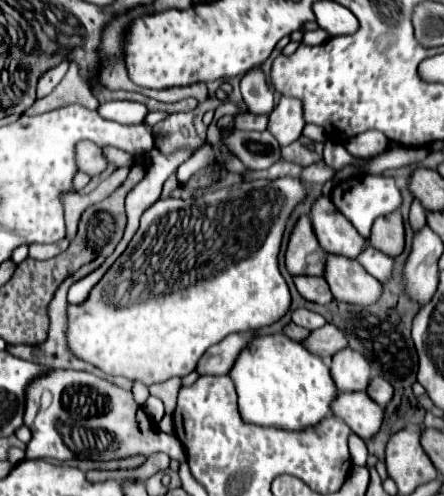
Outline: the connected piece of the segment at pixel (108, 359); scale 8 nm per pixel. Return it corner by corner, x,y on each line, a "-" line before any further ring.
283,177
283,179
275,179
275,181
267,181
267,179
245,181
245,183
223,187
219,191
205,193
203,197
187,199
187,201
183,201
183,199
159,199
159,201
155,201
143,213
141,227
137,229
137,233
131,239
131,243
127,245
127,249
109,267
109,271
103,275
103,279
91,289
89,297
83,303
79,303
79,305
71,305
71,303
67,305
67,319
69,319
69,325
67,325
67,349
69,349
69,353
73,353
77,359
83,359
83,361
95,365
97,369
101,369
107,375
125,377
129,381
141,381
145,385
153,385
153,383
167,381
171,377
189,375
195,369
195,365
201,359
201,355
211,345
215,345
221,339
225,339
229,333
253,331
253,329
259,329
259,327
275,323
277,319
281,319
285,315
285,311
291,305
287,283
285,283
285,279
283,279
283,275
279,273
279,267
277,267
279,245
281,245
285,221
287,221
289,213
293,211
293,207
303,197
305,197
305,187
301,185
301,181
299,179
291,179
291,177

